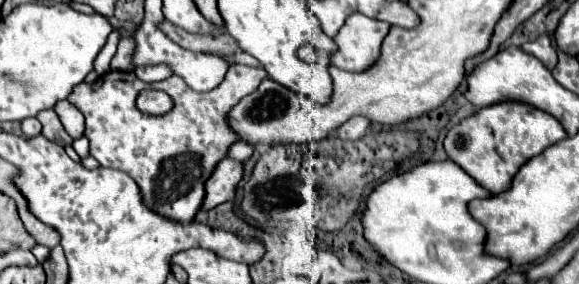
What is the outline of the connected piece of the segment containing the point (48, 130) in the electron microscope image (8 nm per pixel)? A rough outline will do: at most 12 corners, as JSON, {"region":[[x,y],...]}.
{"region":[[54,109],[38,113],[42,135],[62,145],[72,145]]}

